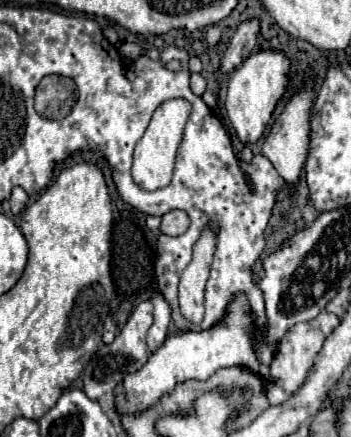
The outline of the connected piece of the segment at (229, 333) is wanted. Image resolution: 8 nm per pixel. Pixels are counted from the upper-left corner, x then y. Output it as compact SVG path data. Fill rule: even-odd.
M237 295L233 299L225 319L213 329L201 333L187 331L187 333L169 335L155 353L149 353L149 361L139 373L125 377L123 391L115 395L115 407L121 413L139 413L151 405L157 405L159 399L171 389L175 389L179 381L207 379L217 369L233 367L233 365L253 371L263 379L263 383L269 381L269 367L259 365L255 357L255 349L251 349L251 311L247 309L247 301L243 295Z

